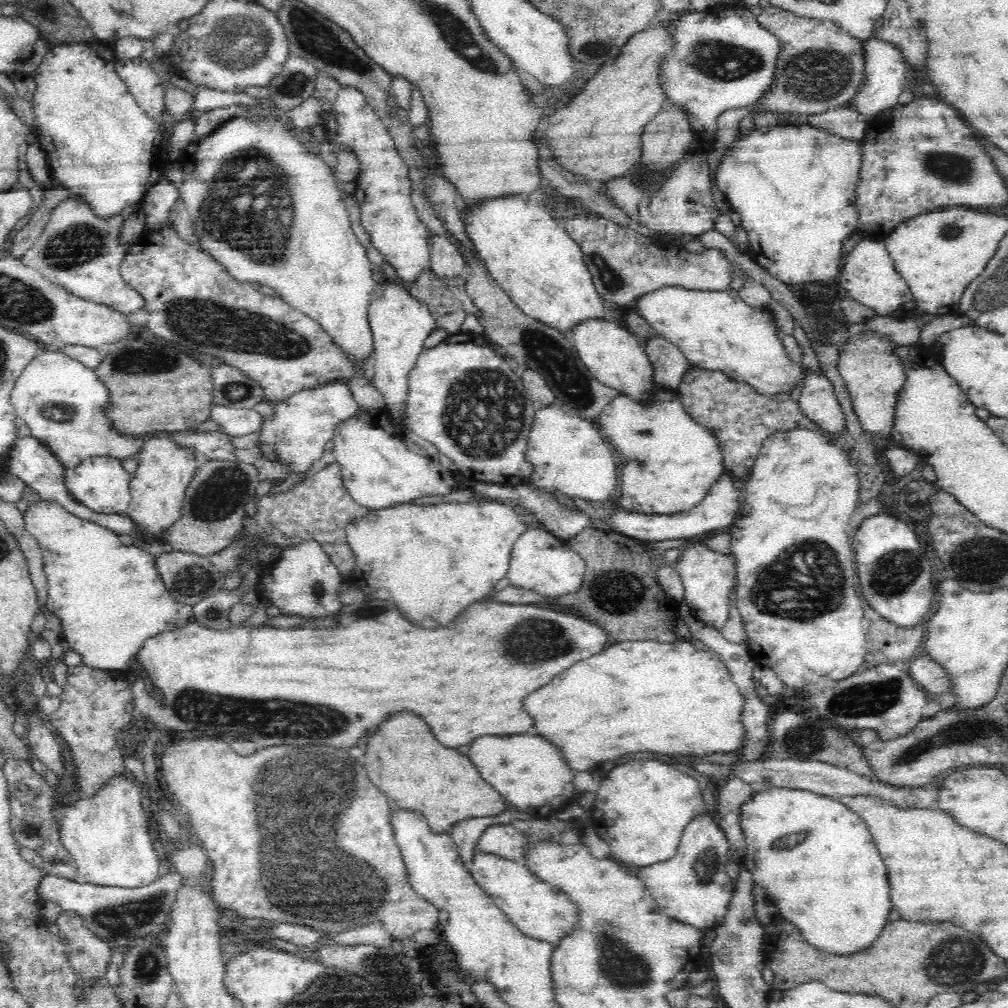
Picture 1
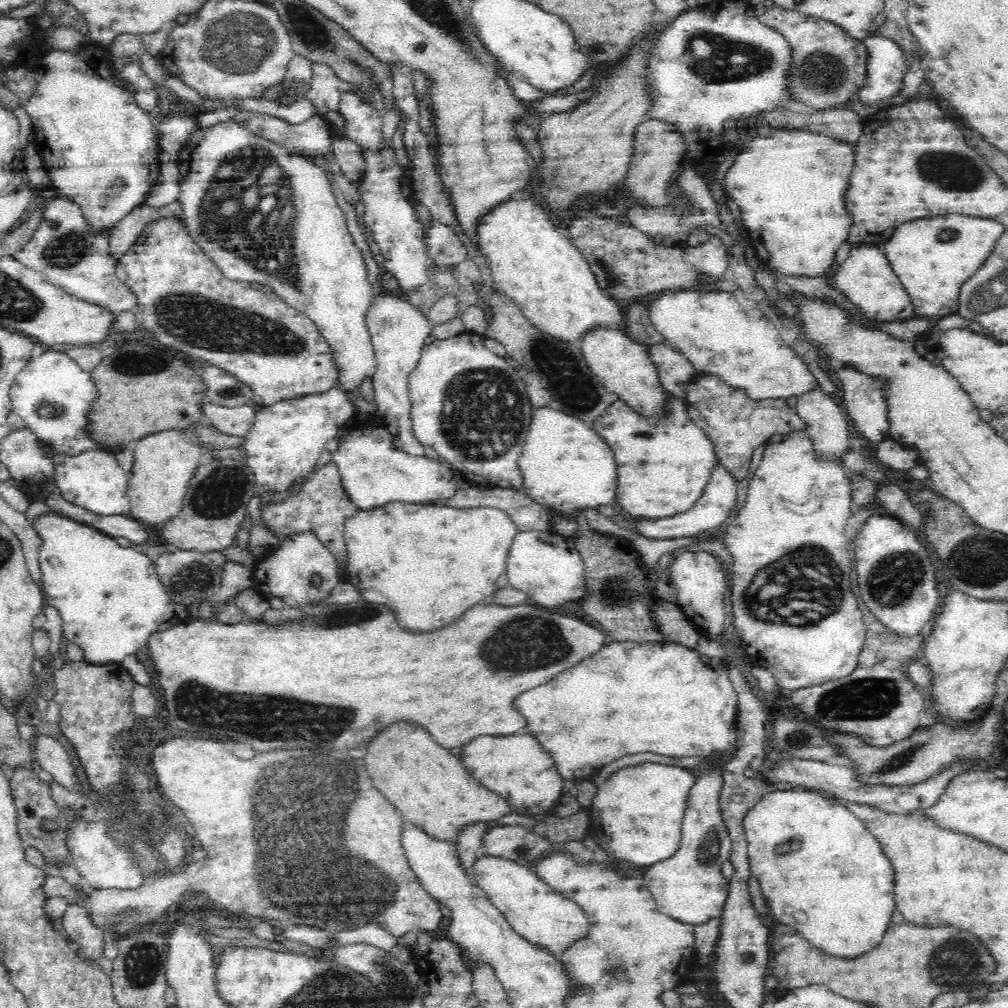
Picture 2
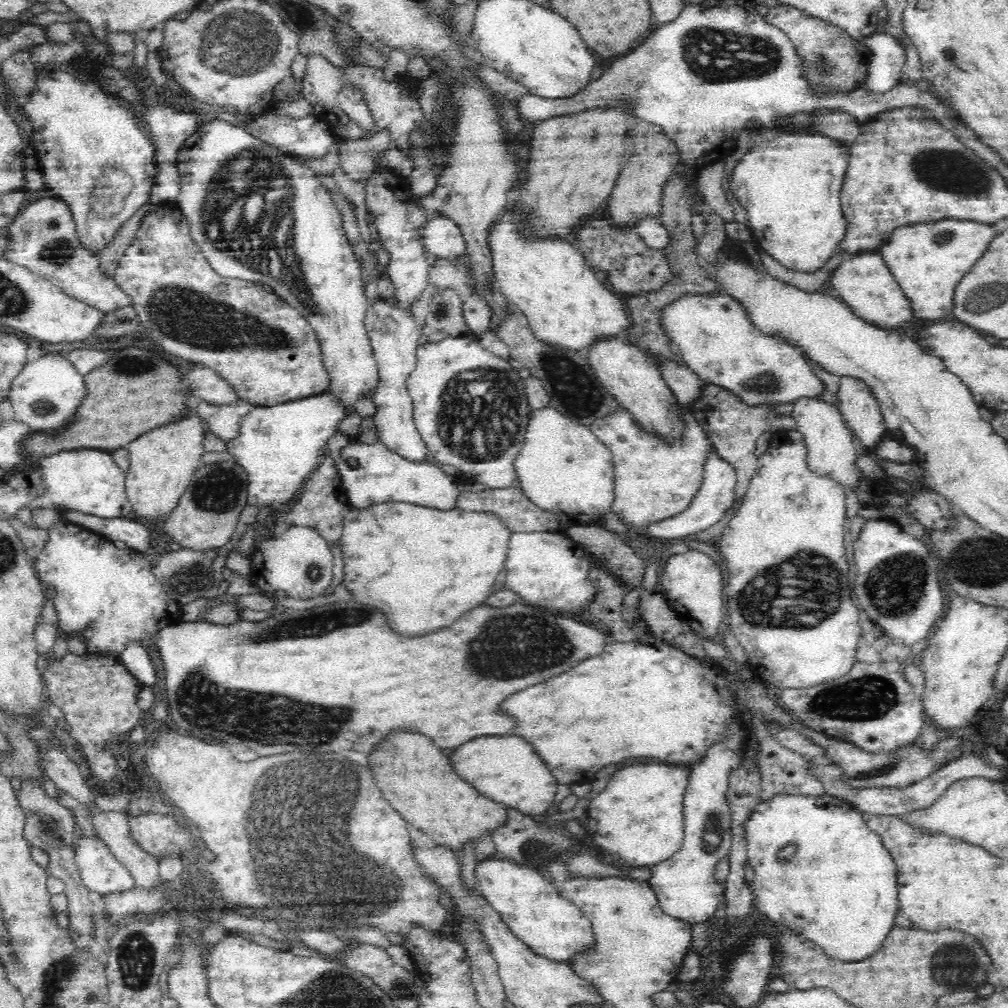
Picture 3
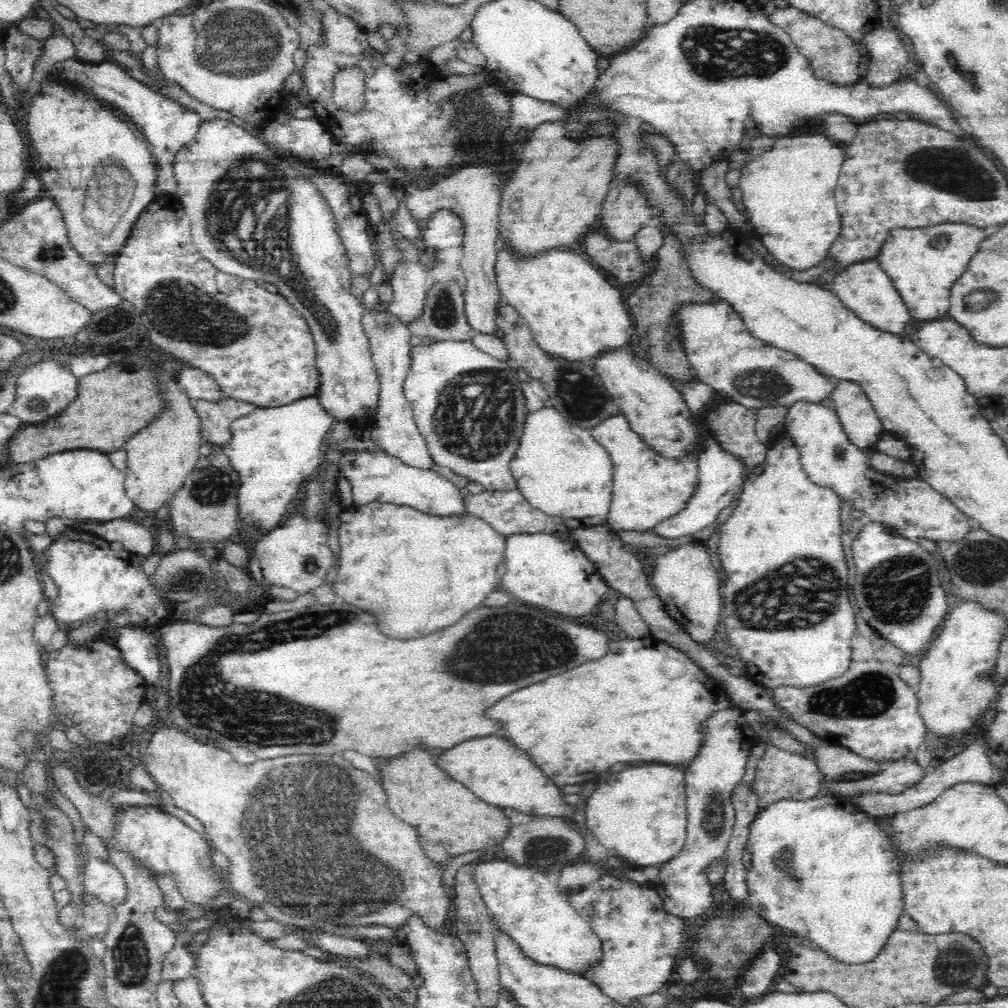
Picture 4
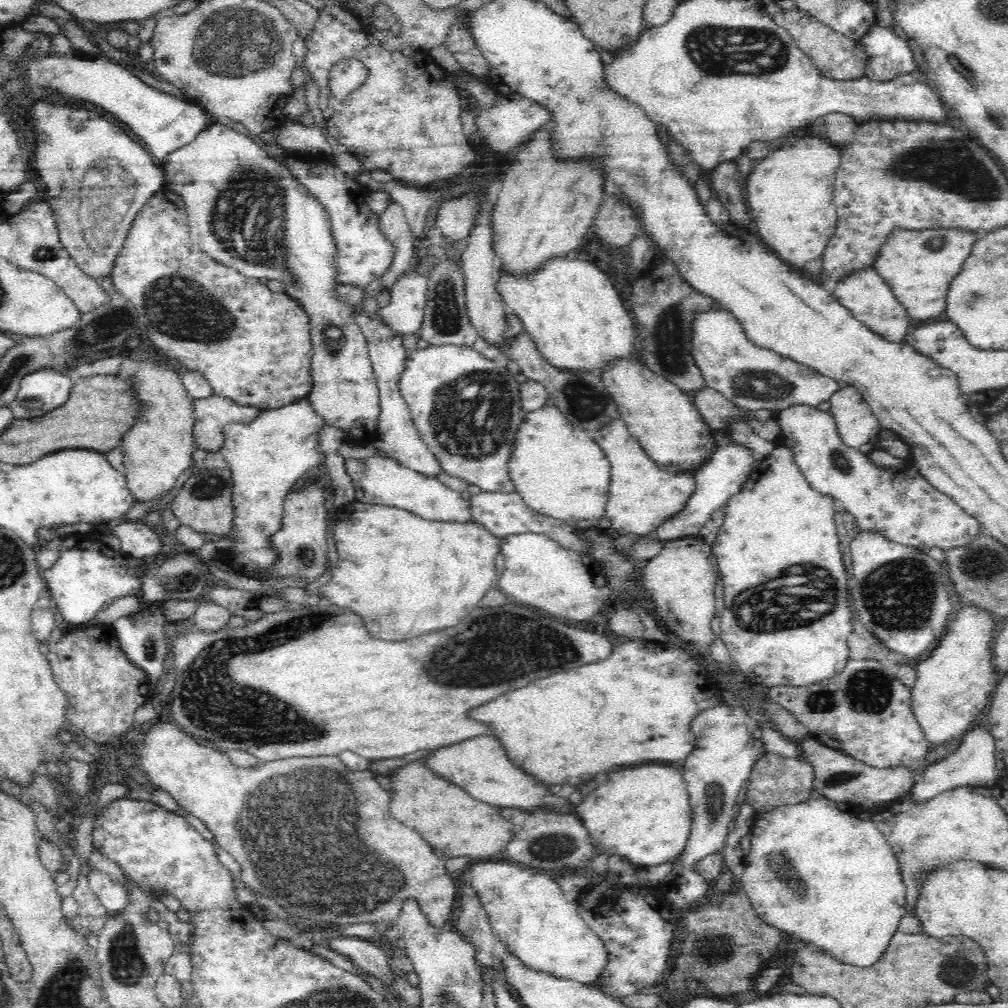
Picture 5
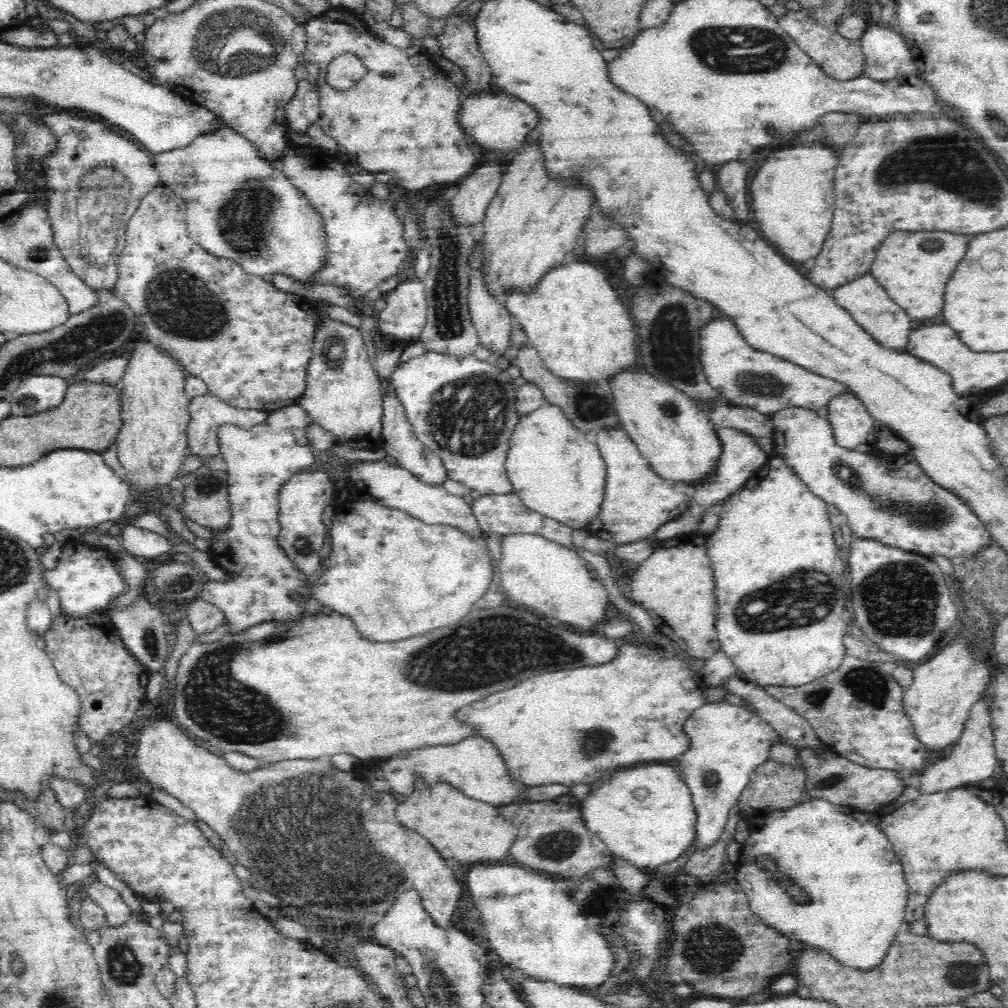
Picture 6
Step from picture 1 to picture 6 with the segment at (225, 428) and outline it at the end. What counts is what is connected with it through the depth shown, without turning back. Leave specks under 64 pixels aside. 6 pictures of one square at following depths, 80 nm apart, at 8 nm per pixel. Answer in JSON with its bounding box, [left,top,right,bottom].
[185,394,269,464]

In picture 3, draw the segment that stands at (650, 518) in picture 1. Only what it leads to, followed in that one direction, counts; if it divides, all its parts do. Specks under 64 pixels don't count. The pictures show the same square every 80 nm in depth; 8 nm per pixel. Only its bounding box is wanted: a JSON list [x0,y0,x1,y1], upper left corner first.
[647,446,738,542]

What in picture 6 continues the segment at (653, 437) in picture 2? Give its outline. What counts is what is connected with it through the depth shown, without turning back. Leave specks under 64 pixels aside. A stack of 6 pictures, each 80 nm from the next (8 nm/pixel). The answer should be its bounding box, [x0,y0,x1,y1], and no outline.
[585,428,695,546]

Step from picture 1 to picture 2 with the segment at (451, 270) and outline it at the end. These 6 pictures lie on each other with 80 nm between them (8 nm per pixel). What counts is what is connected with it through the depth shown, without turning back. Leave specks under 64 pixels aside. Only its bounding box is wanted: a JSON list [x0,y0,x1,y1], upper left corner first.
[425,220,468,268]

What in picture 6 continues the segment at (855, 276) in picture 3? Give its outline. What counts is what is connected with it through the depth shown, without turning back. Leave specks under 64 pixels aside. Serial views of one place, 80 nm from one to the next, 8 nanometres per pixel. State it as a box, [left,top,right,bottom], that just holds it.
[832,272,912,352]

